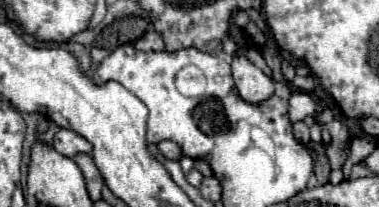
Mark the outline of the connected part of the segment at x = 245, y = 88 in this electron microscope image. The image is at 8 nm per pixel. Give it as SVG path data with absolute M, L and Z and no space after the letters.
M240 49L234 53L232 77L234 77L236 89L242 95L242 99L246 99L250 103L268 99L274 93L272 79L266 77L248 57L240 55Z

